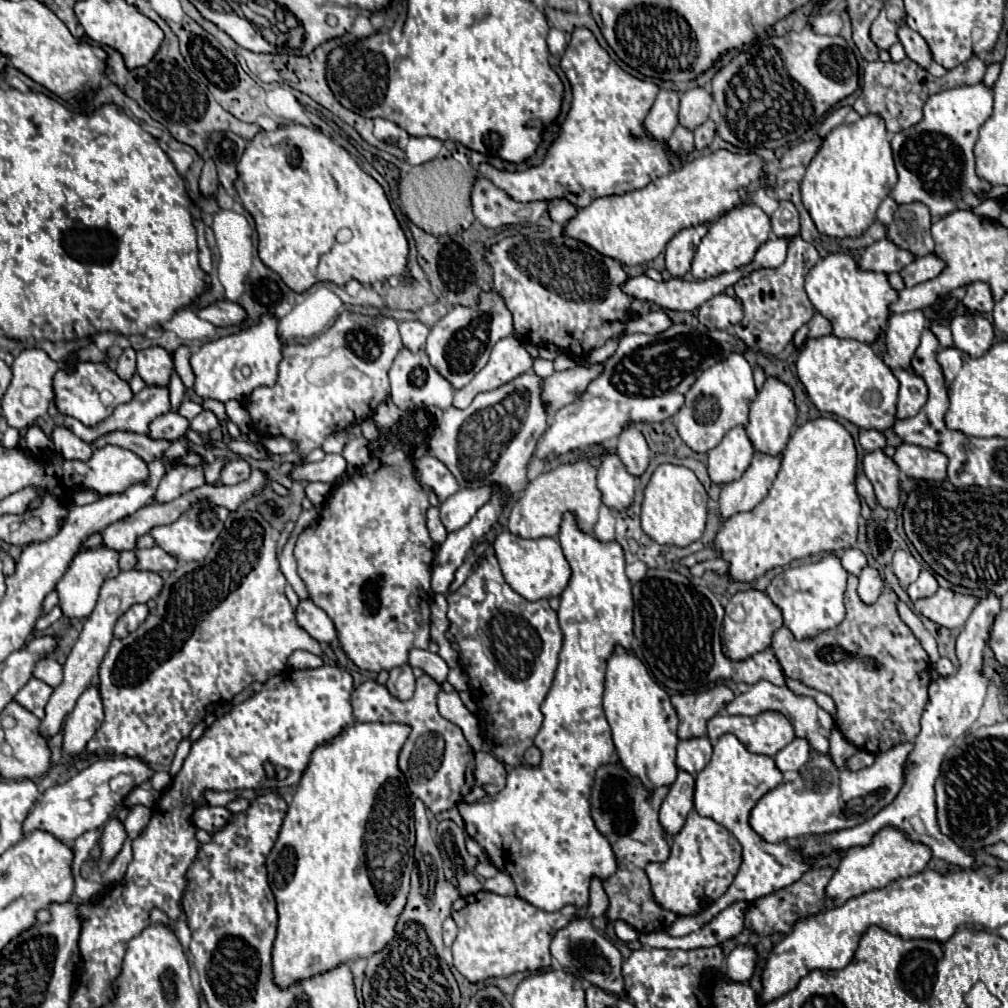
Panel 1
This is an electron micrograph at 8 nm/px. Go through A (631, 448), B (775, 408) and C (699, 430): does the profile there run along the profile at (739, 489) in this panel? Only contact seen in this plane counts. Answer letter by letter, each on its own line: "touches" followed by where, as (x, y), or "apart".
A: apart
B: touches (767, 454)
C: apart

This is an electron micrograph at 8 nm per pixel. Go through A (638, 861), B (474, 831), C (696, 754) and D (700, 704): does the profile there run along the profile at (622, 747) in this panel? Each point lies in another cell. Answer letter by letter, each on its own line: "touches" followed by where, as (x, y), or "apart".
A: touches (640, 780)
B: touches (602, 700)
C: touches (675, 756)
D: touches (676, 715)

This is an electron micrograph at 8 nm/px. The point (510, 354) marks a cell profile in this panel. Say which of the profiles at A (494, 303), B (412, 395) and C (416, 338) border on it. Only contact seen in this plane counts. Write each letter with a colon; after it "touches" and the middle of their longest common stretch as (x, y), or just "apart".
A: touches (486, 362)
B: touches (452, 397)
C: apart

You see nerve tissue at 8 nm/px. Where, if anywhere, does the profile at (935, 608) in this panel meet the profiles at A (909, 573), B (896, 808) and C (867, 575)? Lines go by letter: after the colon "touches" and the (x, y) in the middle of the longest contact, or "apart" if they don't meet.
A: apart
B: touches (970, 614)
C: apart

